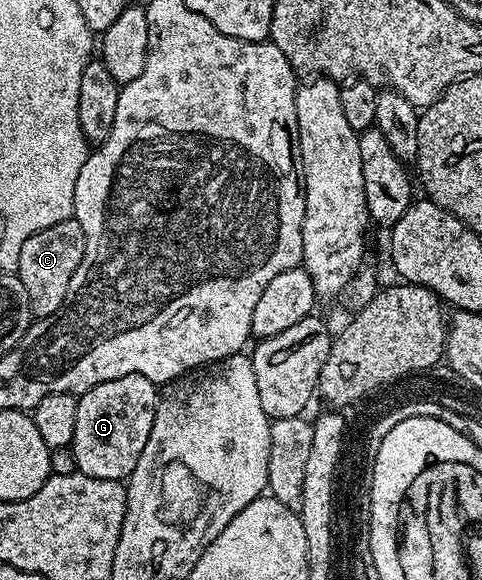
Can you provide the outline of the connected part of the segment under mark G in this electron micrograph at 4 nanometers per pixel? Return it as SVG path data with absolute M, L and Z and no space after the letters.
M125 374L125 378L101 382L101 386L93 386L93 390L82 393L77 399L77 430L73 430L70 447L76 455L78 471L102 480L126 481L133 466L137 466L137 458L141 458L141 450L145 450L145 442L149 442L149 430L153 430L158 401L156 384L141 374Z

